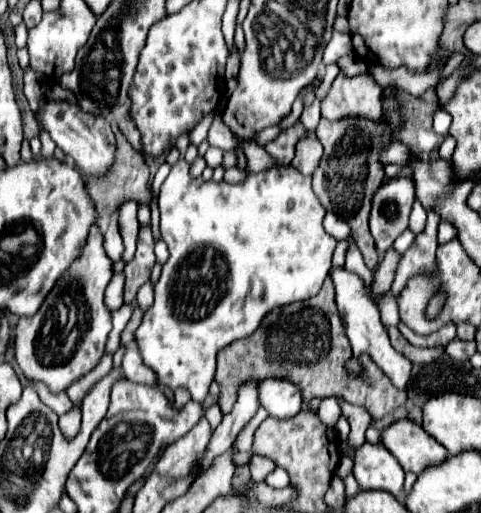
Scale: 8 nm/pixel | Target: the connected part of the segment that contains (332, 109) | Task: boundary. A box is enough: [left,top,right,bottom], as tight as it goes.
[320,73,382,121]

